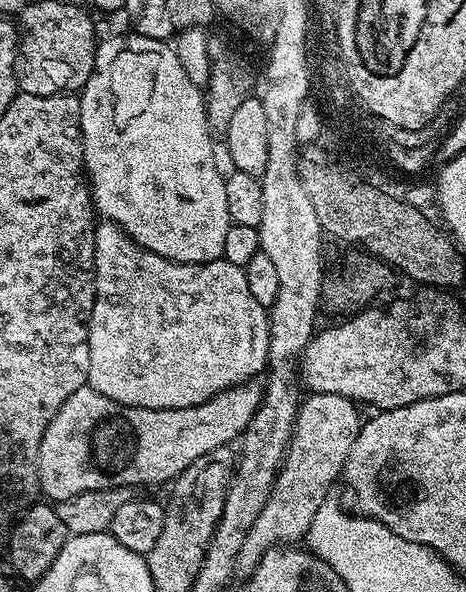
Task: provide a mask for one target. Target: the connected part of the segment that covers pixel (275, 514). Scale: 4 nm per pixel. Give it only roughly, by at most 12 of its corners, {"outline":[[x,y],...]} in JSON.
{"outline":[[302,398],[282,468],[245,535],[244,575],[306,538],[359,434],[360,406]]}

